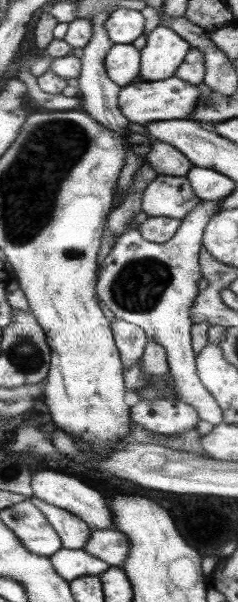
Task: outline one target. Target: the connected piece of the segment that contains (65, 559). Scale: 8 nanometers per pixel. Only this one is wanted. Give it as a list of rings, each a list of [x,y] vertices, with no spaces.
[[[64,547],[50,557],[50,562],[58,576],[68,582],[81,576],[101,575],[111,567],[84,549],[70,550]]]

